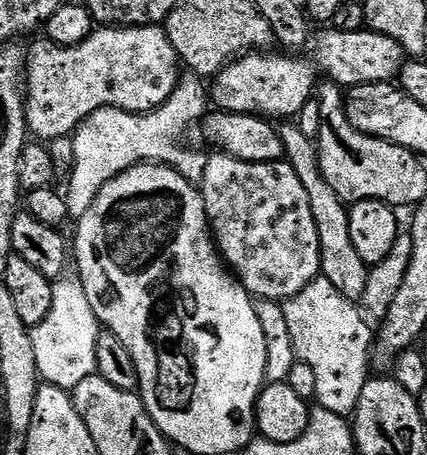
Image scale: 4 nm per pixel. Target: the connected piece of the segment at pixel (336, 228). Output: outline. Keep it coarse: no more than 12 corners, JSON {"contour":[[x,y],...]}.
{"contour":[[277,125],[284,160],[315,215],[320,276],[360,302],[370,266],[351,244],[349,209],[331,191],[314,138]]}

